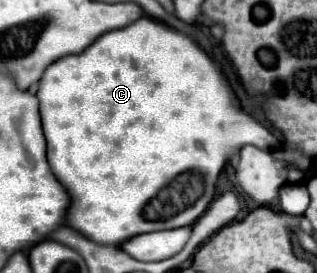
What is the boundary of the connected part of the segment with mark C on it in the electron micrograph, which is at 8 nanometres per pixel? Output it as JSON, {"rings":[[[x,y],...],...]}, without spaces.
{"rings":[[[141,17],[139,21],[115,29],[111,33],[103,33],[99,41],[91,43],[83,53],[71,55],[71,57],[61,57],[59,61],[51,63],[41,81],[39,81],[39,113],[41,113],[41,123],[43,123],[43,133],[47,139],[47,161],[55,177],[63,183],[65,191],[69,193],[69,209],[65,215],[65,225],[83,233],[83,237],[95,241],[97,245],[121,245],[123,241],[149,233],[149,231],[161,231],[161,229],[177,229],[183,225],[191,225],[197,221],[197,217],[207,209],[209,201],[215,195],[215,183],[225,167],[225,163],[231,159],[231,155],[241,149],[243,145],[255,145],[259,149],[277,149],[279,139],[265,129],[261,123],[257,123],[251,115],[243,113],[233,97],[229,87],[225,85],[221,73],[213,65],[213,61],[207,57],[207,53],[193,41],[193,39],[181,30],[168,26],[165,23],[153,20],[149,17]]]}

